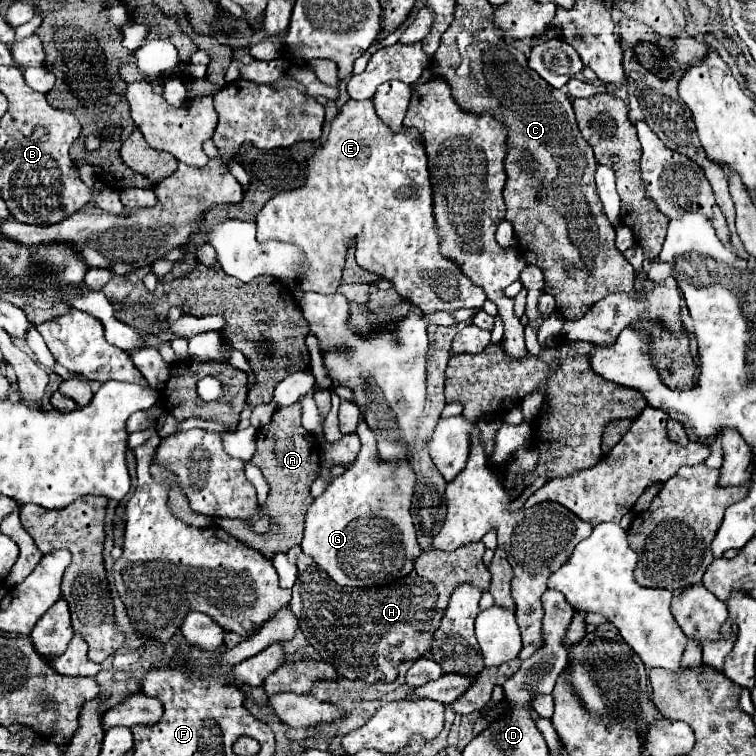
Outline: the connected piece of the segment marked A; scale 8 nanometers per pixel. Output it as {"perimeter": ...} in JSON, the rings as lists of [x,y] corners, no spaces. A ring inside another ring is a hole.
{"perimeter":[[[299,405],[279,407],[273,413],[271,423],[263,427],[257,435],[257,451],[251,463],[263,471],[263,477],[269,483],[267,505],[259,507],[259,513],[271,519],[269,531],[259,535],[251,529],[249,521],[227,519],[227,517],[215,517],[215,525],[225,529],[245,545],[251,545],[253,549],[261,551],[265,557],[273,557],[273,553],[287,553],[291,547],[299,545],[303,539],[305,511],[313,503],[313,497],[309,495],[309,487],[319,477],[319,467],[321,467],[317,439],[301,425]]]}

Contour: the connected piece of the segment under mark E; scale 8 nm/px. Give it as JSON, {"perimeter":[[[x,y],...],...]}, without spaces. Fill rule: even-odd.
{"perimeter":[[[349,99],[341,107],[335,121],[331,123],[327,143],[319,145],[307,159],[305,185],[307,181],[315,185],[315,197],[307,197],[307,205],[291,205],[295,189],[283,191],[271,197],[255,219],[259,243],[275,239],[297,245],[303,251],[305,265],[309,267],[303,271],[303,277],[299,279],[299,287],[303,291],[335,293],[337,285],[341,283],[347,243],[351,239],[357,239],[359,265],[367,271],[373,271],[389,279],[399,291],[399,295],[417,305],[425,315],[459,307],[482,308],[487,299],[483,289],[471,285],[471,279],[465,277],[465,273],[455,265],[455,261],[443,257],[439,249],[439,235],[435,229],[435,215],[431,209],[433,197],[431,179],[427,173],[427,153],[423,149],[423,137],[419,135],[417,129],[403,127],[401,131],[395,133],[379,119],[371,99],[365,101]]]}

